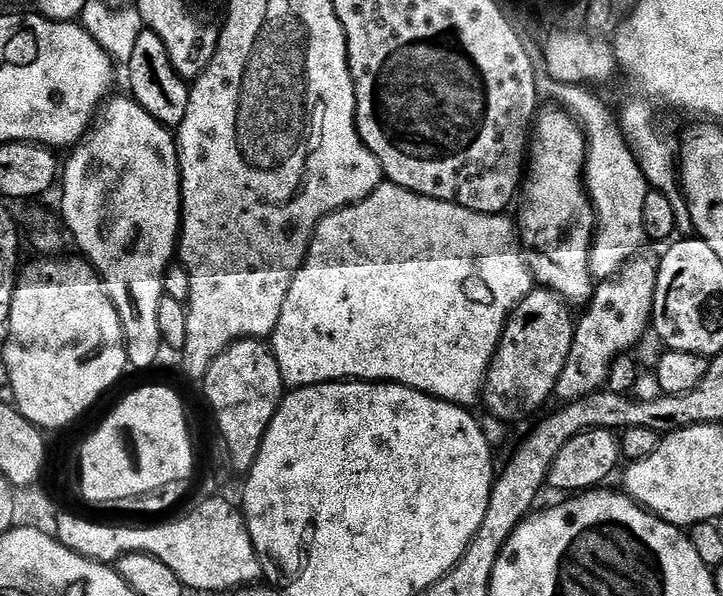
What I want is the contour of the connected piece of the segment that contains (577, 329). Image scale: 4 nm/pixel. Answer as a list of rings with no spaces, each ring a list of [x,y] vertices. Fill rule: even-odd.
[[[633,257],[618,275],[601,281],[593,289],[584,316],[575,323],[571,352],[556,383],[555,397],[563,403],[599,391],[607,383],[617,357],[629,353],[649,331],[659,265],[654,258],[642,257]]]

